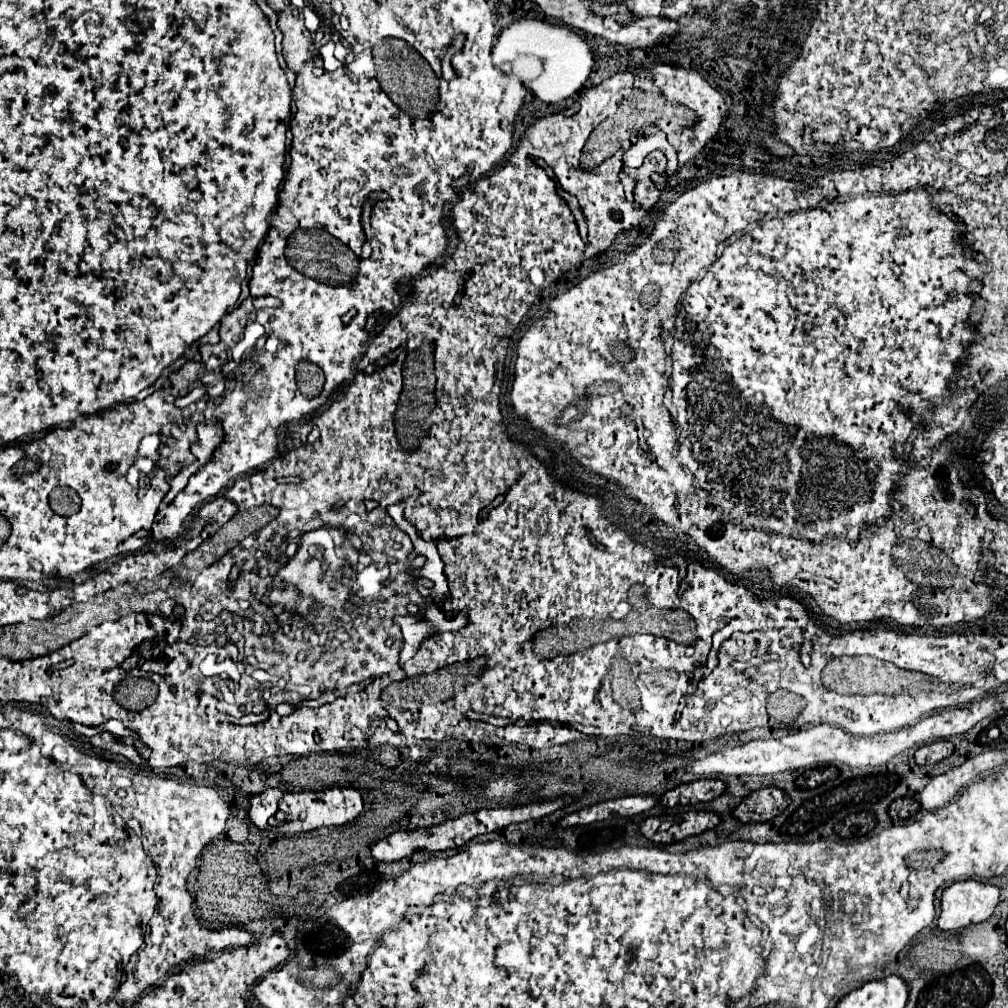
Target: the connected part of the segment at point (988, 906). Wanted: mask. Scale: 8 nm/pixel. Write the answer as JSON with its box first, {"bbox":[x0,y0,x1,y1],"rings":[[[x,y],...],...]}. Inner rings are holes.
{"bbox":[937,881,999,931],"rings":[[[957,881],[943,891],[937,927],[955,931],[987,921],[999,903],[999,887],[981,881]]]}

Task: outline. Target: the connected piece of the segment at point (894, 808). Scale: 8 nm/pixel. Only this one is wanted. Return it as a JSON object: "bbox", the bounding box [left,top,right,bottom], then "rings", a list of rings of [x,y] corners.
{"bbox":[889,797,921,819],"rings":[[[903,797],[903,799],[897,799],[889,805],[889,815],[891,819],[909,819],[913,817],[917,811],[921,809],[921,805],[911,799],[911,797]]]}

